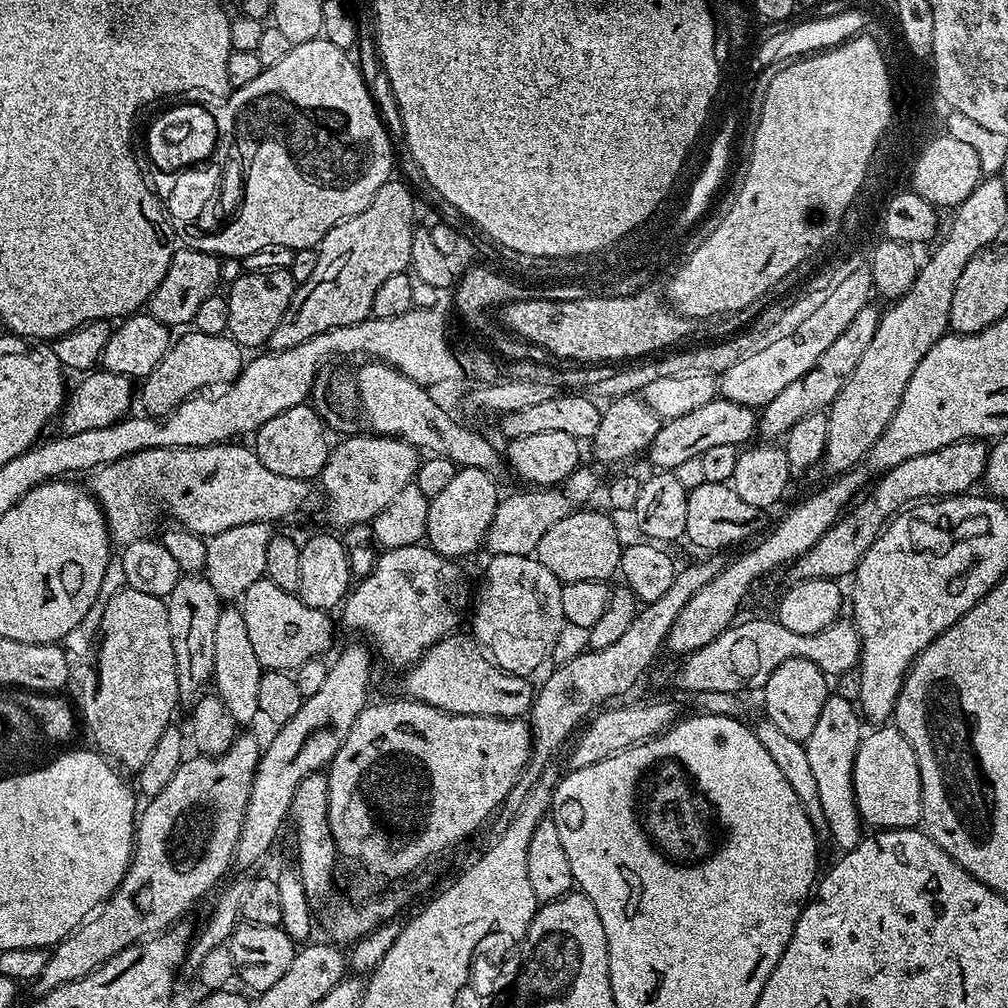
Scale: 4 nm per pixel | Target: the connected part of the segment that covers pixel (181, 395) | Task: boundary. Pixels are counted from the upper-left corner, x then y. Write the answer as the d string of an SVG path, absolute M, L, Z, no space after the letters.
M188 330L185 336L177 335L173 339L172 345L168 348L168 353L162 358L162 362L158 362L158 366L154 366L154 370L150 370L150 374L143 377L141 386L138 388L138 404L141 404L143 411L150 416L165 416L167 412L172 412L177 408L183 400L187 400L189 396L199 393L207 384L220 384L216 386L224 386L236 379L246 363L245 349L239 344L233 342L232 337L225 334L202 334L195 330Z

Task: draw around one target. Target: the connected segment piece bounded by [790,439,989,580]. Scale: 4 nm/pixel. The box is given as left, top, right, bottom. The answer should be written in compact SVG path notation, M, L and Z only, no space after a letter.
M983 439L959 440L957 444L942 446L930 454L918 454L898 462L898 466L883 473L875 481L872 493L857 508L849 507L836 523L803 556L791 565L796 580L836 580L840 576L851 577L860 564L860 559L870 550L876 535L897 512L917 503L945 496L963 496L971 493L975 484L984 476L988 465L989 445Z

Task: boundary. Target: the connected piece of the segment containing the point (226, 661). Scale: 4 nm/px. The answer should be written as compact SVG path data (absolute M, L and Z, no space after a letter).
M221 607L214 633L214 664L211 683L216 684L215 695L226 706L237 725L244 726L260 716L258 706L258 682L261 666L254 645L250 643L250 633L246 630L246 618L239 607Z

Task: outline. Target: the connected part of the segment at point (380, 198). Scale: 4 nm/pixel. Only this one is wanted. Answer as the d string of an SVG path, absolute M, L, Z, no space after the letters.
M389 178L380 187L378 194L374 194L374 202L370 202L370 206L362 210L362 214L346 218L320 239L318 266L314 266L314 274L310 274L306 282L298 285L286 314L282 314L282 322L278 322L278 330L274 330L268 340L267 347L271 351L290 350L294 346L302 346L302 342L314 338L314 334L322 334L338 326L350 326L369 319L374 306L374 293L380 289L382 282L386 282L386 278L391 278L393 274L405 271L411 265L410 246L414 231L412 219L416 216L416 204L412 201L411 190L396 179Z

